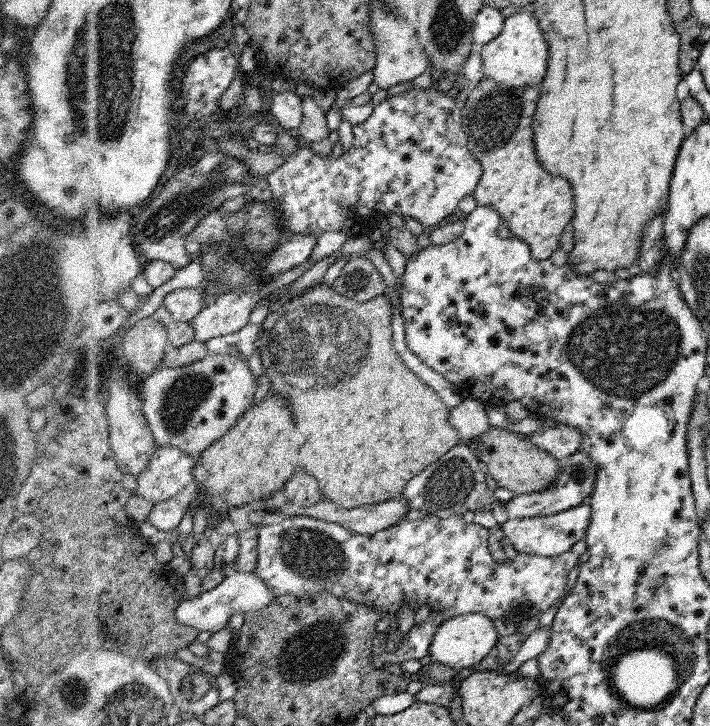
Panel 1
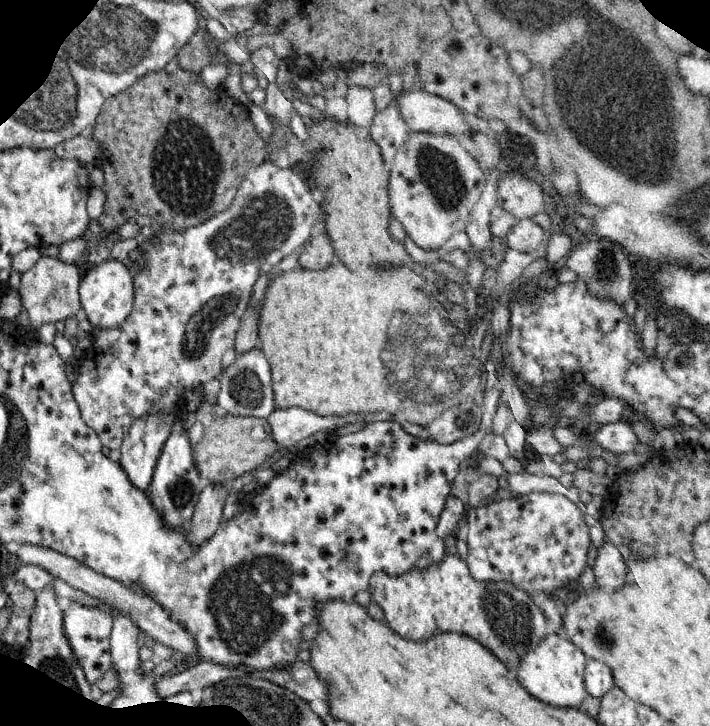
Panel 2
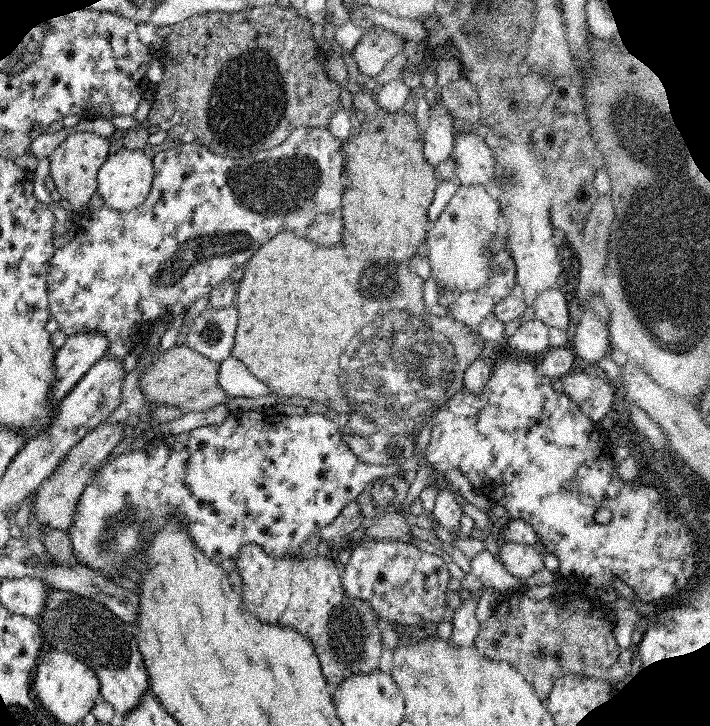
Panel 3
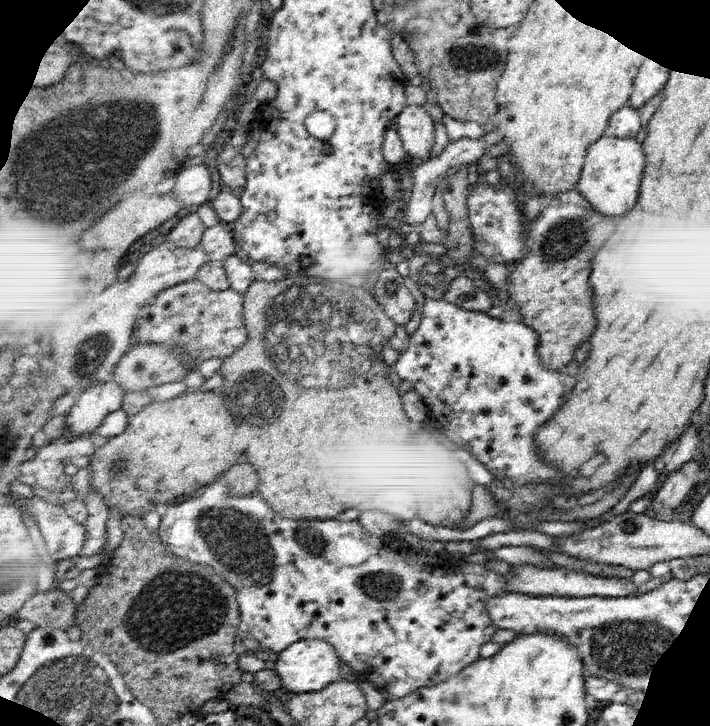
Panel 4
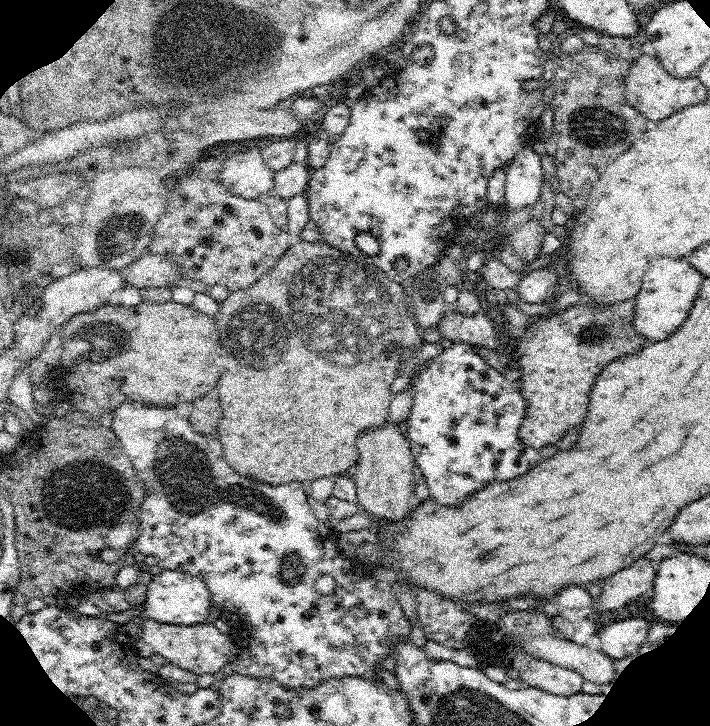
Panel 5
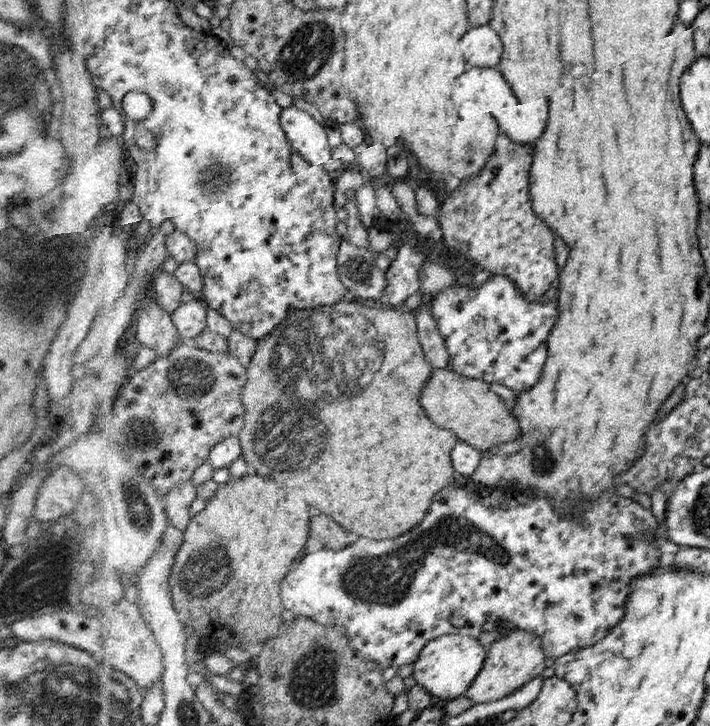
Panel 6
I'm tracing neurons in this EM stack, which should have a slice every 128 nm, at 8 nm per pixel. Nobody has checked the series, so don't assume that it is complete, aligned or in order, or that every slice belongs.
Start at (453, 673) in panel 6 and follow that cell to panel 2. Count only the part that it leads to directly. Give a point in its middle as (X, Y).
(105, 294)

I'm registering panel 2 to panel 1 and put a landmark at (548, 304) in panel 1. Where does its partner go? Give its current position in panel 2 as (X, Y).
(335, 565)

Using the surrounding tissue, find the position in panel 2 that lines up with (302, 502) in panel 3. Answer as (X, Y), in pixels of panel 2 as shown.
(403, 505)

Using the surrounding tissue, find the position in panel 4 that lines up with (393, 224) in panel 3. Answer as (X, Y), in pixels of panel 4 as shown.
(203, 417)

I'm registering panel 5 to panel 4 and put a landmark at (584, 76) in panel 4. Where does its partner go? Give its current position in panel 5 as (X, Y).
(696, 193)

